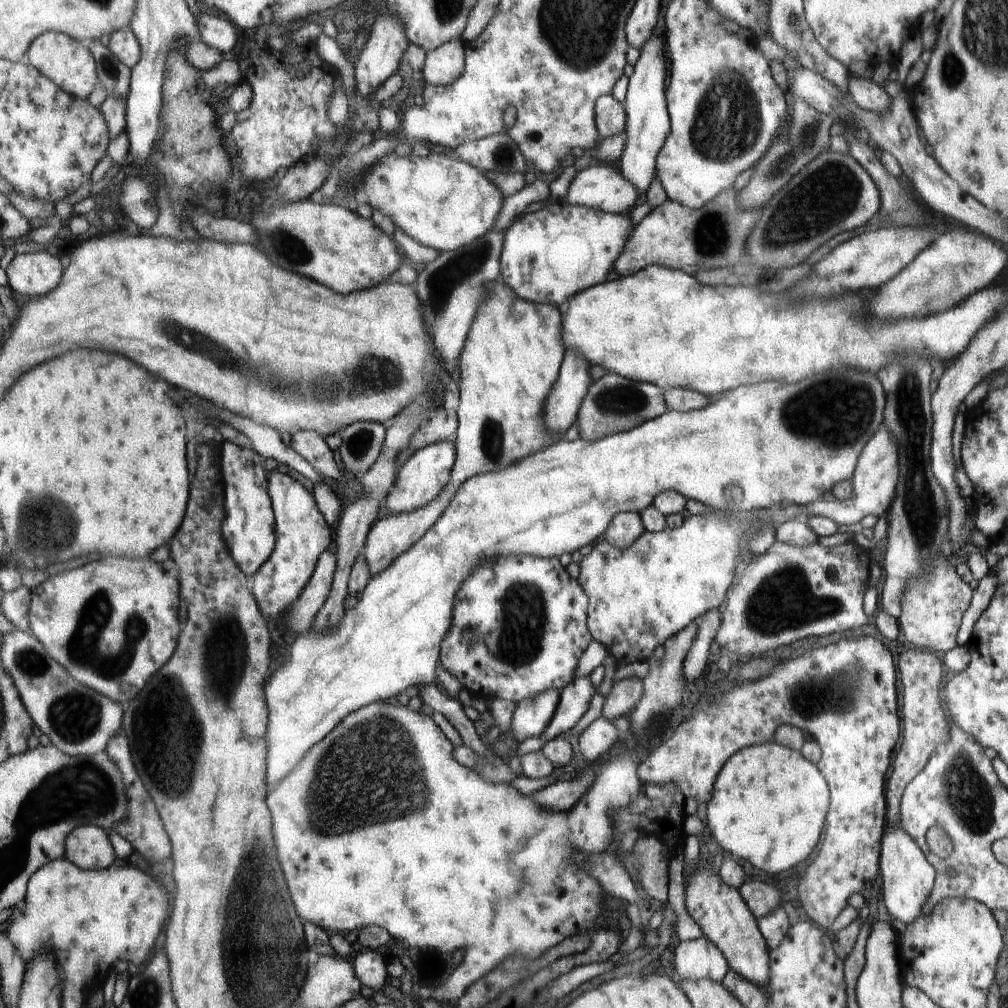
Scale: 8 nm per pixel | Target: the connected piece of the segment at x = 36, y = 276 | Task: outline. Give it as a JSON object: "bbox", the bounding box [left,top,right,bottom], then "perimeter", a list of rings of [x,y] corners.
{"bbox":[6,250,63,299],"perimeter":[[[44,250],[16,254],[6,273],[9,287],[21,299],[48,295],[63,279],[59,258]]]}

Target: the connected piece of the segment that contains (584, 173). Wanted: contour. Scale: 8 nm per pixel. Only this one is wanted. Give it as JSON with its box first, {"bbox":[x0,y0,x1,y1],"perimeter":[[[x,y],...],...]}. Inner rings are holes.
{"bbox":[564,164,643,214],"perimeter":[[[598,164],[598,166],[590,165],[574,175],[564,200],[568,201],[568,204],[586,206],[586,208],[606,212],[606,214],[626,214],[643,200],[643,196],[632,184],[628,184],[619,171],[614,170],[612,166]]]}

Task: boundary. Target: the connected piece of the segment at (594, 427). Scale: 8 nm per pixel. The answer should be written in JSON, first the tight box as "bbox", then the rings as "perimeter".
{"bbox":[578,373,668,440],"perimeter":[[[607,373],[593,381],[583,400],[579,412],[578,428],[580,436],[586,440],[600,440],[616,432],[628,432],[648,420],[653,420],[668,411],[664,402],[664,390],[653,383],[636,382],[618,374]]]}

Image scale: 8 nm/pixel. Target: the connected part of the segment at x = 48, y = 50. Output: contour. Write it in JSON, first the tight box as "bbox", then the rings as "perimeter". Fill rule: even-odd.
{"bbox":[28,31,99,99],"perimeter":[[[48,31],[41,35],[35,43],[31,44],[28,52],[30,65],[51,78],[63,91],[71,93],[72,96],[88,99],[95,91],[99,83],[98,64],[86,46],[76,42],[72,36],[64,33]]]}

